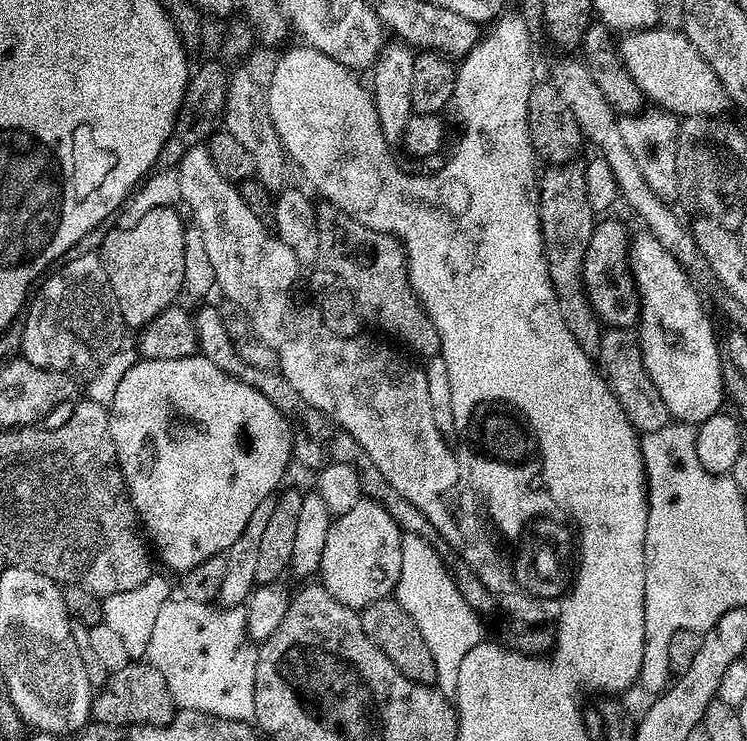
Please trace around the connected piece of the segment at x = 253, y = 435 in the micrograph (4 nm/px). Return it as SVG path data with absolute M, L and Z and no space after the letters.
M197 354L186 358L162 358L161 360L140 358L137 361L137 364L130 365L121 374L120 381L117 382L116 389L112 392L112 404L110 403L108 408L110 438L114 442L120 473L124 475L128 499L132 501L132 506L136 509L139 523L155 555L157 552L161 562L166 567L173 568L176 574L183 574L186 570L198 566L198 562L206 562L206 558L214 558L227 553L230 545L242 534L242 530L246 530L246 522L250 522L250 514L254 514L254 510L258 510L260 503L269 499L281 487L280 479L283 478L288 463L292 464L294 460L291 427L288 425L287 418L276 410L274 404L264 398L258 390L218 370L218 366L214 366L214 362L210 362L204 356Z

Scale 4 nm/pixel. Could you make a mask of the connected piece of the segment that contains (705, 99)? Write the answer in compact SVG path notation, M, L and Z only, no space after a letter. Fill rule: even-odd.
M679 27L642 28L639 32L627 33L619 41L619 54L630 74L653 105L677 118L685 116L723 117L730 108L728 91L718 74L706 62L690 42L690 38ZM624 40L624 41L623 41Z

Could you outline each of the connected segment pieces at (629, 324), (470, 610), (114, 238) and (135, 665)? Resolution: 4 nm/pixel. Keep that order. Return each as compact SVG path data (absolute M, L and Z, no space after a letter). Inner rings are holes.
M601 219L590 234L584 264L584 293L601 325L609 328L635 329L640 323L640 291L628 265L630 232L620 220Z
M405 535L402 539L402 574L396 583L394 599L410 618L414 618L418 630L422 630L422 638L426 638L426 646L430 646L430 654L434 654L435 687L444 696L452 698L458 686L458 666L468 651L481 643L482 636L477 609L459 592L453 573L450 570L448 573L444 563L445 557L439 556L422 538Z
M175 207L150 210L150 214L142 214L142 218L131 221L129 228L116 228L106 233L98 249L110 290L114 290L118 310L129 329L145 328L162 310L173 307L184 292L186 220L176 211Z
M129 662L107 677L104 689L95 693L91 719L97 724L169 724L178 711L166 686L166 678L147 662Z

